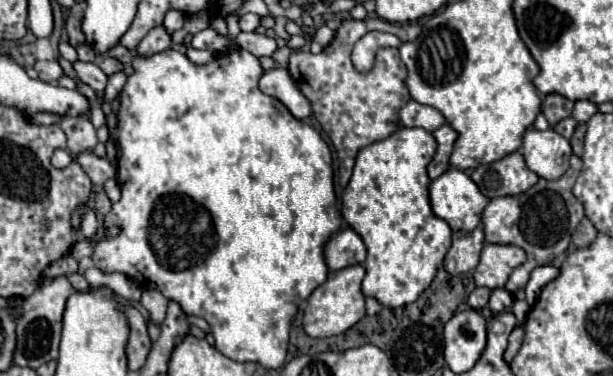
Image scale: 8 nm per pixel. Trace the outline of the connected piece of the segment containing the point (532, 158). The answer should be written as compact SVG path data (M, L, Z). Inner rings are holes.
M527 130L521 152L527 166L545 180L561 178L569 168L571 144L555 130Z

